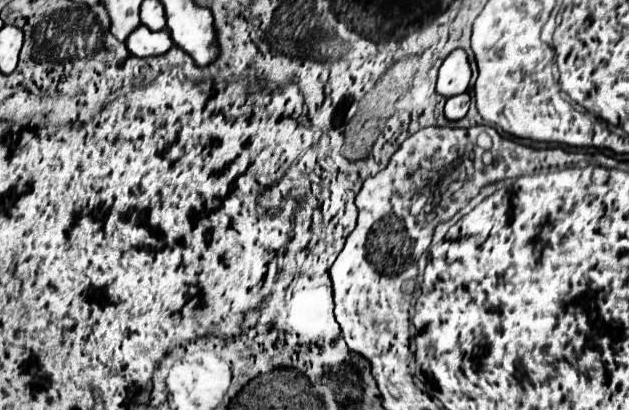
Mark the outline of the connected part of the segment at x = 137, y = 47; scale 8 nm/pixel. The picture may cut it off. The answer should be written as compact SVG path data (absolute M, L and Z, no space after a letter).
M140 25L136 31L132 31L132 35L128 35L126 45L136 57L150 57L166 53L172 45L172 39L168 31L150 31L148 27Z

